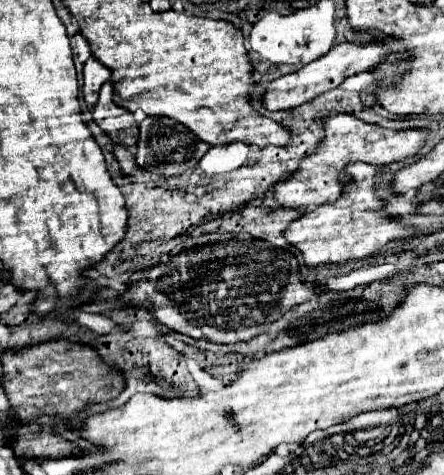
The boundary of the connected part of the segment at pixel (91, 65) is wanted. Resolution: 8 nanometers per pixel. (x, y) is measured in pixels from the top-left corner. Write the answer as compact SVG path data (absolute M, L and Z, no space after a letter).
M90 56L88 60L86 60L86 64L84 64L84 70L82 70L82 74L84 74L84 102L86 104L96 104L96 100L98 100L98 92L100 92L100 86L106 82L106 80L110 80L110 68L106 68L104 64L100 64L94 56Z

